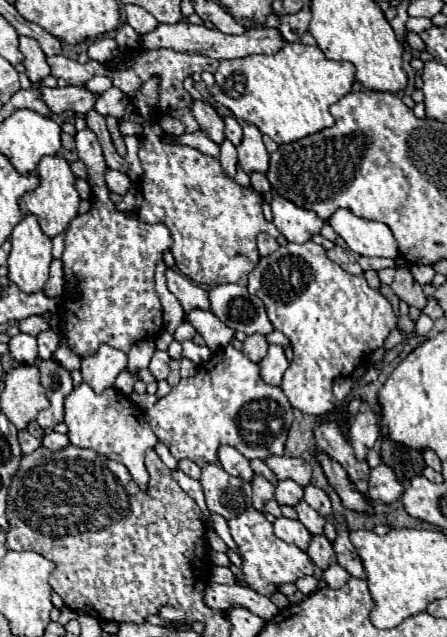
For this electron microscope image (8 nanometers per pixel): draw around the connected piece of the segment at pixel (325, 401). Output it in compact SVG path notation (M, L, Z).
M313 241L301 245L287 243L281 245L275 253L261 257L257 267L249 275L247 289L249 293L263 299L273 327L291 339L295 359L283 375L281 389L285 391L295 409L309 415L329 413L337 403L337 399L331 393L333 379L353 375L353 371L383 345L391 329L397 327L397 319L389 301L379 291L371 289L365 277L355 277L343 271L335 261L327 259L327 251Z

